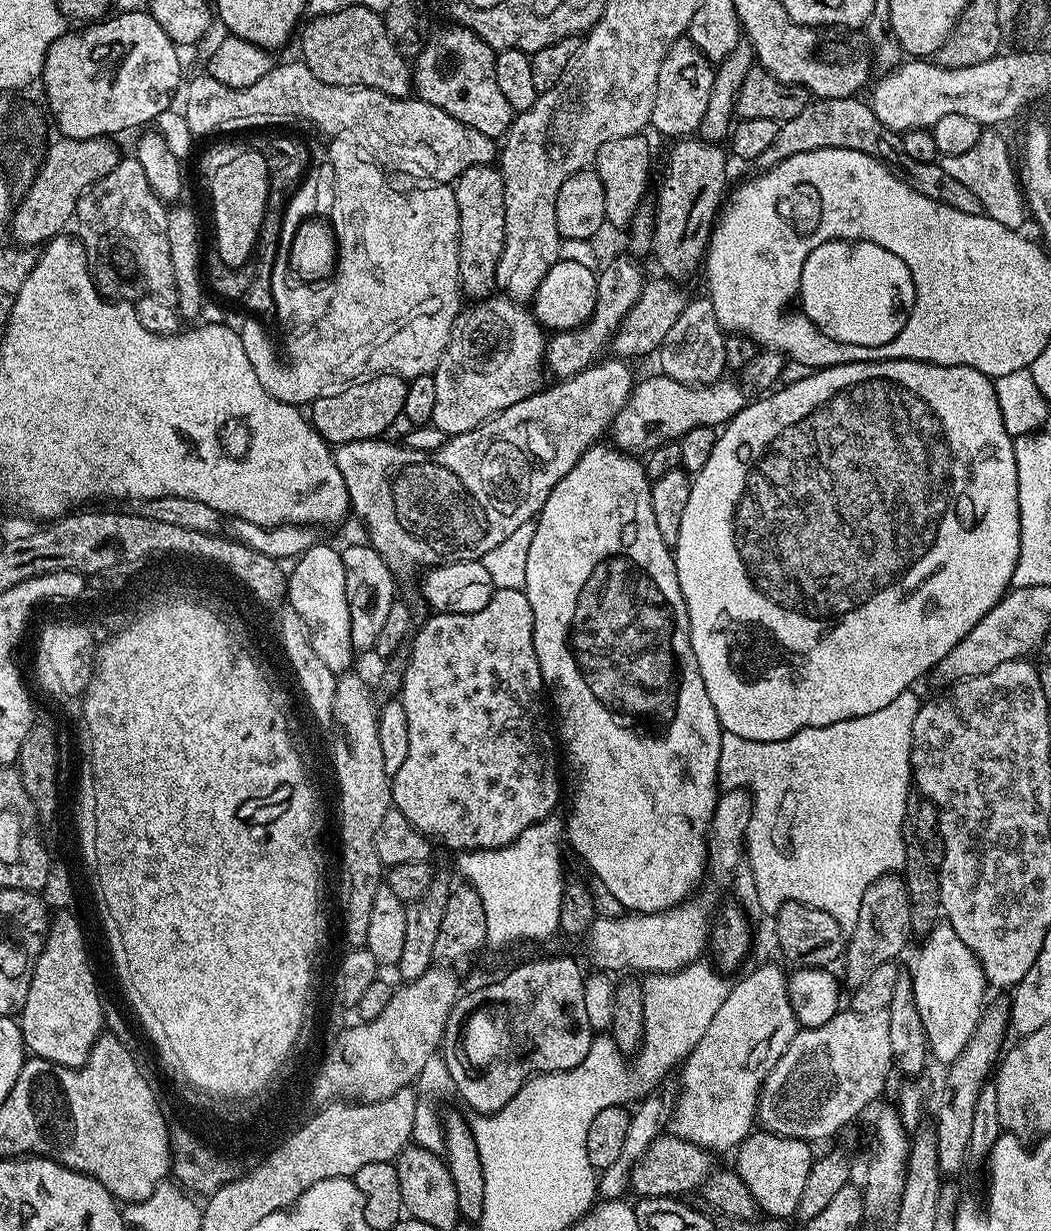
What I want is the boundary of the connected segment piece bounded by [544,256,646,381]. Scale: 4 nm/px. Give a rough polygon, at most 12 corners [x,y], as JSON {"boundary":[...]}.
{"boundary":[[616,256],[596,277],[596,309],[547,337],[544,362],[568,380],[605,355],[646,275]]}

